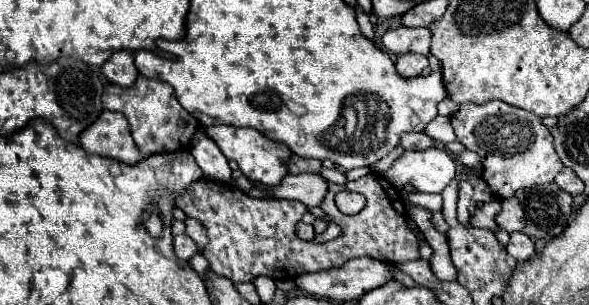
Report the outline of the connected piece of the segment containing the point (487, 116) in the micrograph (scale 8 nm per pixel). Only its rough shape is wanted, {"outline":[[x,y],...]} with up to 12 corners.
{"outline":[[461,103],[457,141],[499,199],[563,169],[539,117]]}

